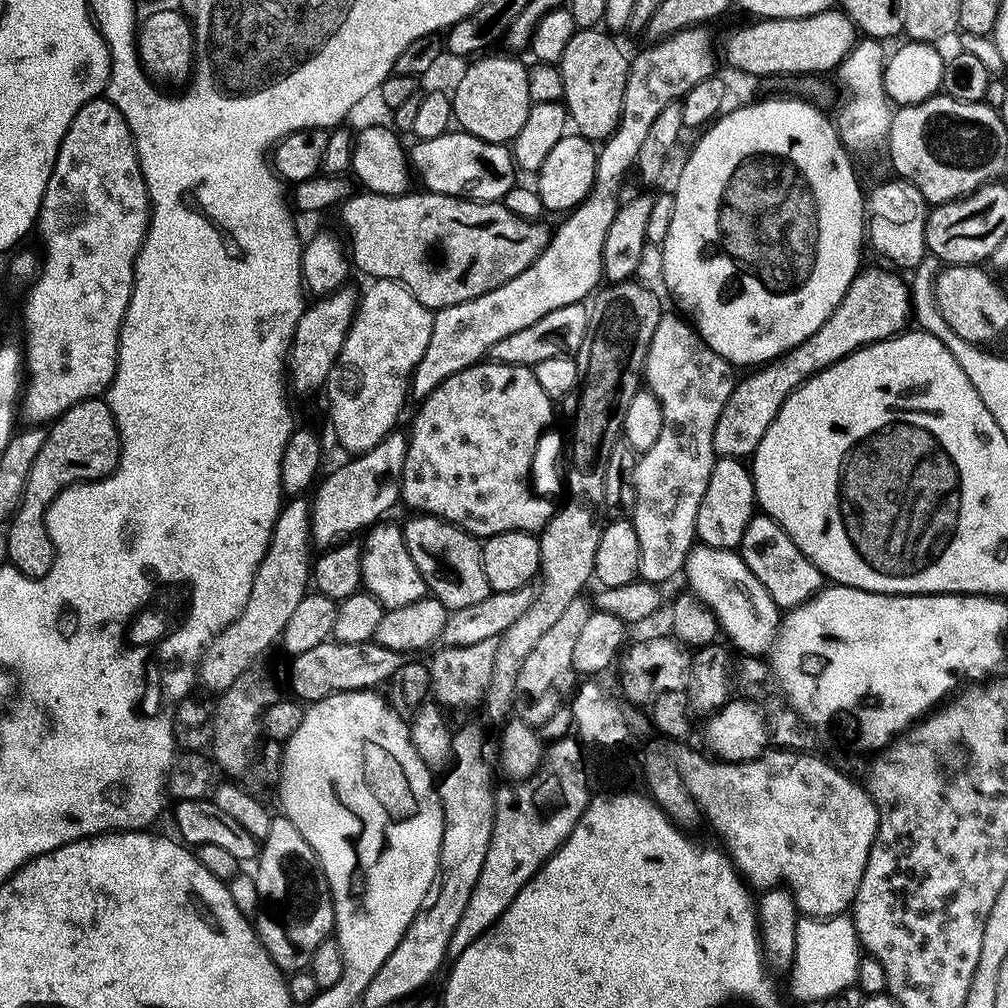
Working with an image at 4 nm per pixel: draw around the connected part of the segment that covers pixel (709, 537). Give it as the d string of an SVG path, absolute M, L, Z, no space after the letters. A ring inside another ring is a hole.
M712 456L704 470L702 498L694 514L696 543L708 554L736 554L746 542L746 534L758 522L754 482L743 459L734 456Z

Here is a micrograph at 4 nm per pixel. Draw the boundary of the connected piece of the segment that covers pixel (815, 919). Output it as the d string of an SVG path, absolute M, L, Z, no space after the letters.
M855 903L846 910L831 915L815 915L799 913L797 918L797 942L802 956L808 959L808 968L812 971L812 988L821 998L845 994L848 990L859 989L864 983L862 978L862 958L866 953L864 939L863 917Z

